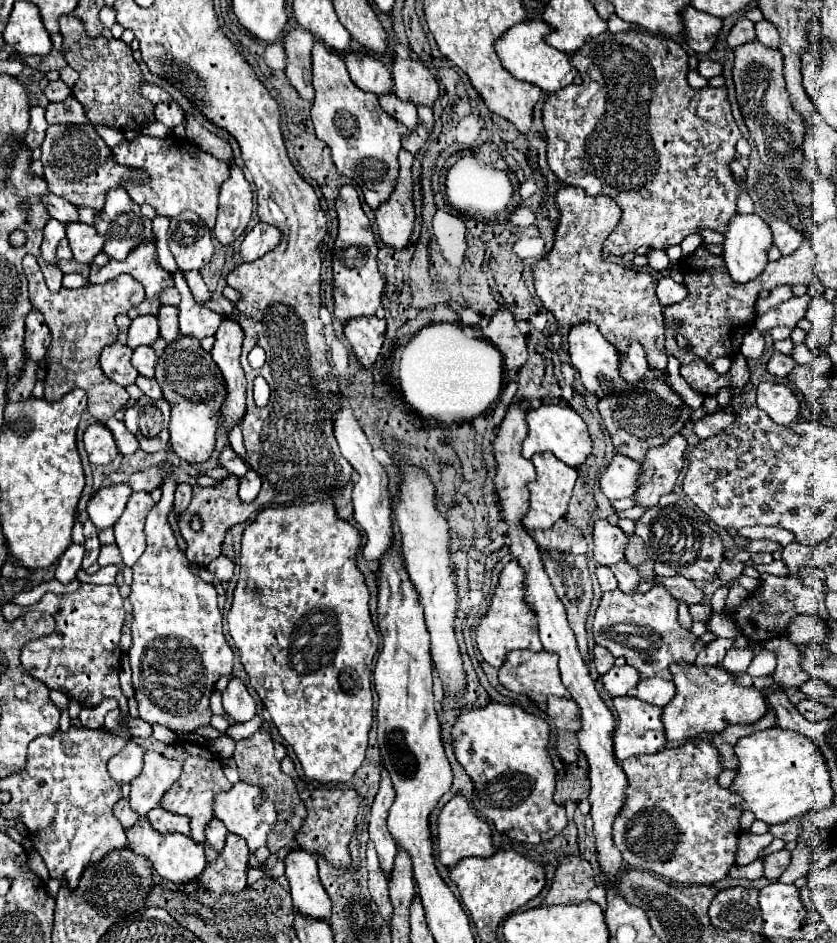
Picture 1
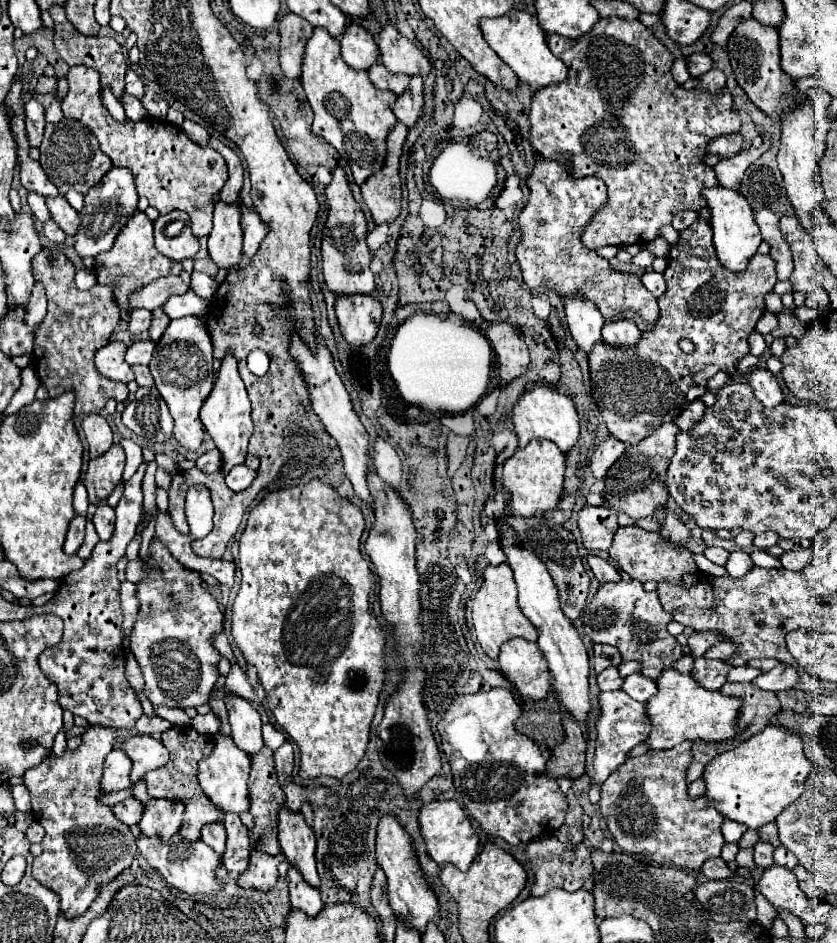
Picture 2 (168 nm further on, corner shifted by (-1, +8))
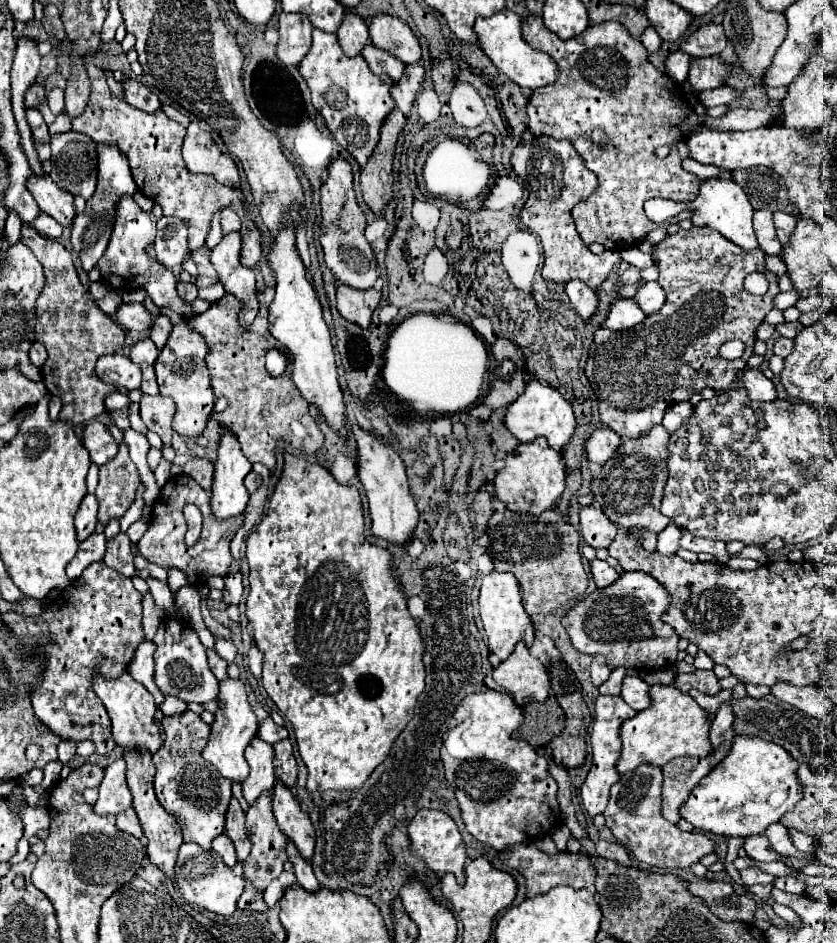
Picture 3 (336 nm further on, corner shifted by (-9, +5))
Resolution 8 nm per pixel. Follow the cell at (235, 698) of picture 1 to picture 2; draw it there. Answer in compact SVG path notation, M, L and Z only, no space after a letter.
M242 697L228 699L228 713L230 713L230 727L232 727L232 741L238 749L242 749L248 757L256 755L262 747L262 721L258 711L250 705L250 701Z

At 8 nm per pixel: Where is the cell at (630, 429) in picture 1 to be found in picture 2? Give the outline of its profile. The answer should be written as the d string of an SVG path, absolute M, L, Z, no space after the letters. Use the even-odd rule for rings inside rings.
M696 219L688 229L678 231L678 241L670 245L666 261L668 267L662 273L666 279L666 293L658 297L660 315L654 327L642 331L642 337L634 347L614 347L598 341L588 353L592 395L598 411L604 417L610 435L620 439L628 447L640 443L654 431L654 427L658 427L658 423L674 421L680 415L682 407L686 407L686 403L692 403L706 391L706 381L718 371L724 371L728 377L736 373L736 363L748 353L748 335L754 331L758 319L766 311L764 295L770 293L778 281L774 259L770 255L756 253L748 261L746 271L728 271L716 257L710 225L704 219ZM680 339L688 339L694 343L694 351L690 355L682 353L682 349L678 347Z

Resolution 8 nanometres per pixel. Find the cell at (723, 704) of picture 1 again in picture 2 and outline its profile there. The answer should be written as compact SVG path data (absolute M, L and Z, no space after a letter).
M664 669L656 679L658 693L646 703L646 717L650 721L650 733L644 741L648 751L672 749L684 741L726 741L734 737L734 715L738 715L738 699L730 699L720 691L708 691L700 687L690 673L678 673Z

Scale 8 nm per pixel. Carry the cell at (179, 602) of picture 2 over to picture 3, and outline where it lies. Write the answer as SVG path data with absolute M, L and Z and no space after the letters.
M166 618L160 622L152 640L156 644L154 682L164 696L174 696L184 702L206 704L218 696L218 680L208 668L206 648L200 644L196 630L182 618Z

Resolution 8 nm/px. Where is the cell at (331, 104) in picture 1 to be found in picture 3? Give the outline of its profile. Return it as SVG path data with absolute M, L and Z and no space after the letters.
M318 28L312 32L312 48L298 68L312 92L312 104L322 114L334 140L356 158L360 168L366 166L370 154L378 146L384 118L388 118L388 114L396 108L390 98L394 82L390 82L386 74L372 74L362 56L348 58L338 46L336 34L322 32Z

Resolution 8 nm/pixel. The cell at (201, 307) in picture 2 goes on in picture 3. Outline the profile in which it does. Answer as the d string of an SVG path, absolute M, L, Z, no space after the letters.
M122 198L118 202L118 218L116 218L116 226L114 226L108 250L98 260L100 276L114 290L120 290L124 286L144 288L158 308L170 308L180 316L192 316L190 303L184 302L176 294L178 278L148 254L148 246L154 244L154 234L156 234L156 216L152 212L140 210L140 206L132 198Z

